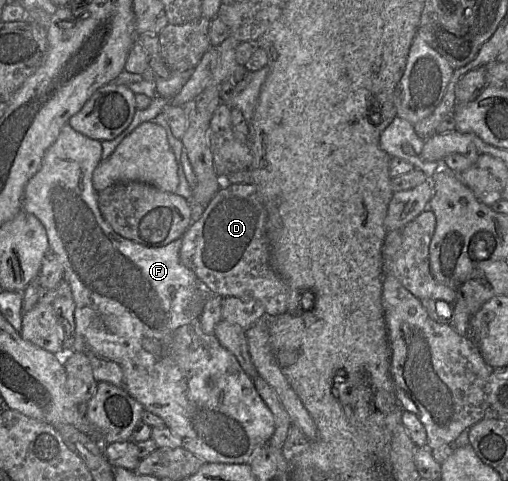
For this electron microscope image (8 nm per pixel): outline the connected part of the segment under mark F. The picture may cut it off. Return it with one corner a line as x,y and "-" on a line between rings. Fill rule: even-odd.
69,124
61,129
56,141
46,151
41,168
27,182
23,199
23,210
37,217
46,229
50,250
53,251
64,269
64,280
68,282
75,302
75,335
73,351
87,356
92,367
96,382
108,382
129,394
144,410
160,417
165,426
177,435
182,442
181,447
187,449
206,463
247,464
254,450
264,443
268,443
275,431
275,420
272,412
258,394
253,380
241,368
236,357
223,347
214,334
206,334
201,328
199,318
190,317
190,300
195,292
203,287
196,275
184,266
179,257
182,238
176,239
161,247
148,247
126,239
116,233
103,217
99,204
98,192
94,189
92,176
94,170
102,161
102,142
91,139
77,131

